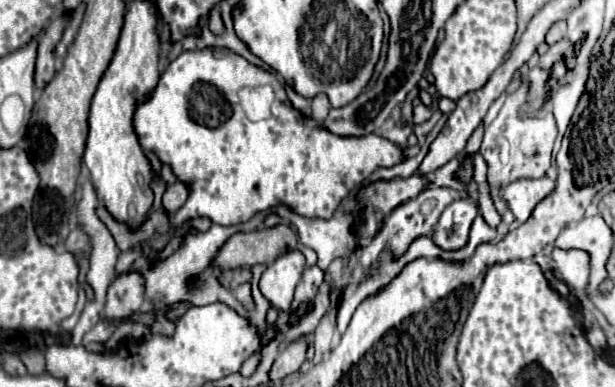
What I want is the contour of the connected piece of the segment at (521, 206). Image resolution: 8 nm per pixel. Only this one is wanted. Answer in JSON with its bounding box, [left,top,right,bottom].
[502,177,554,225]

